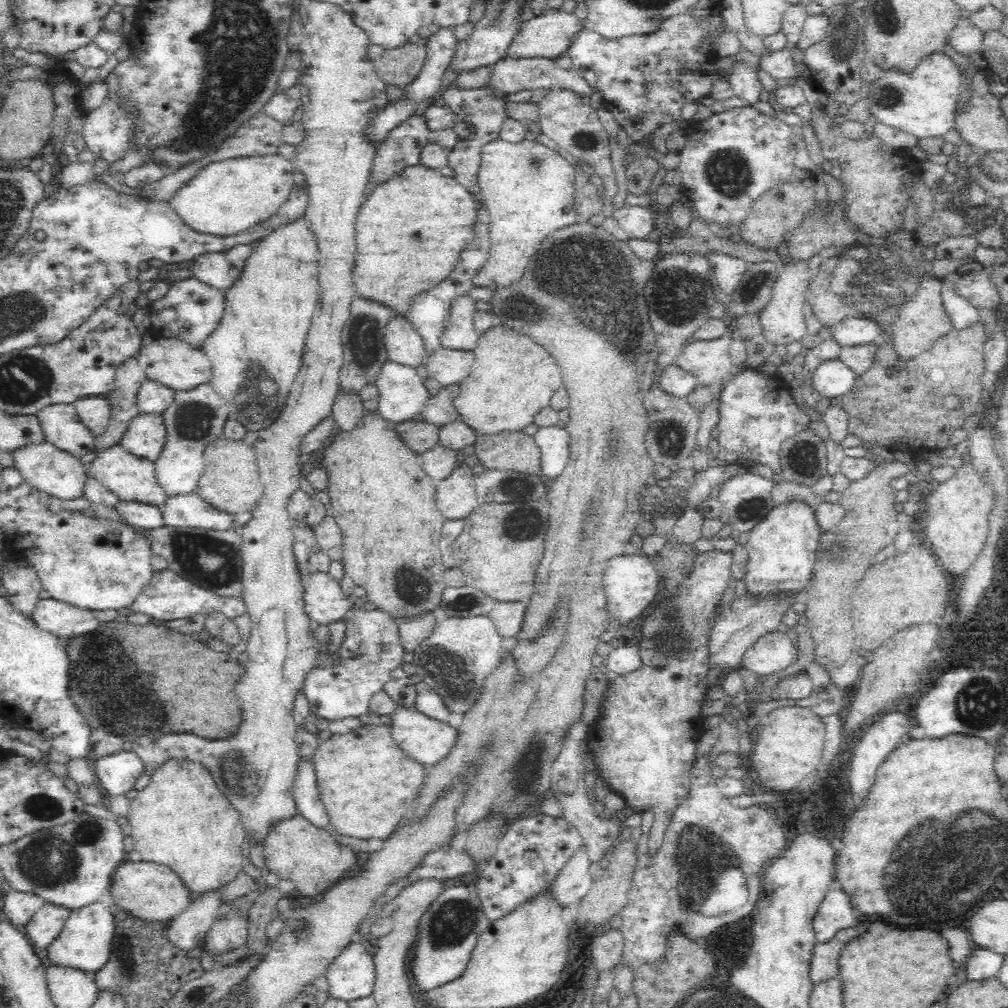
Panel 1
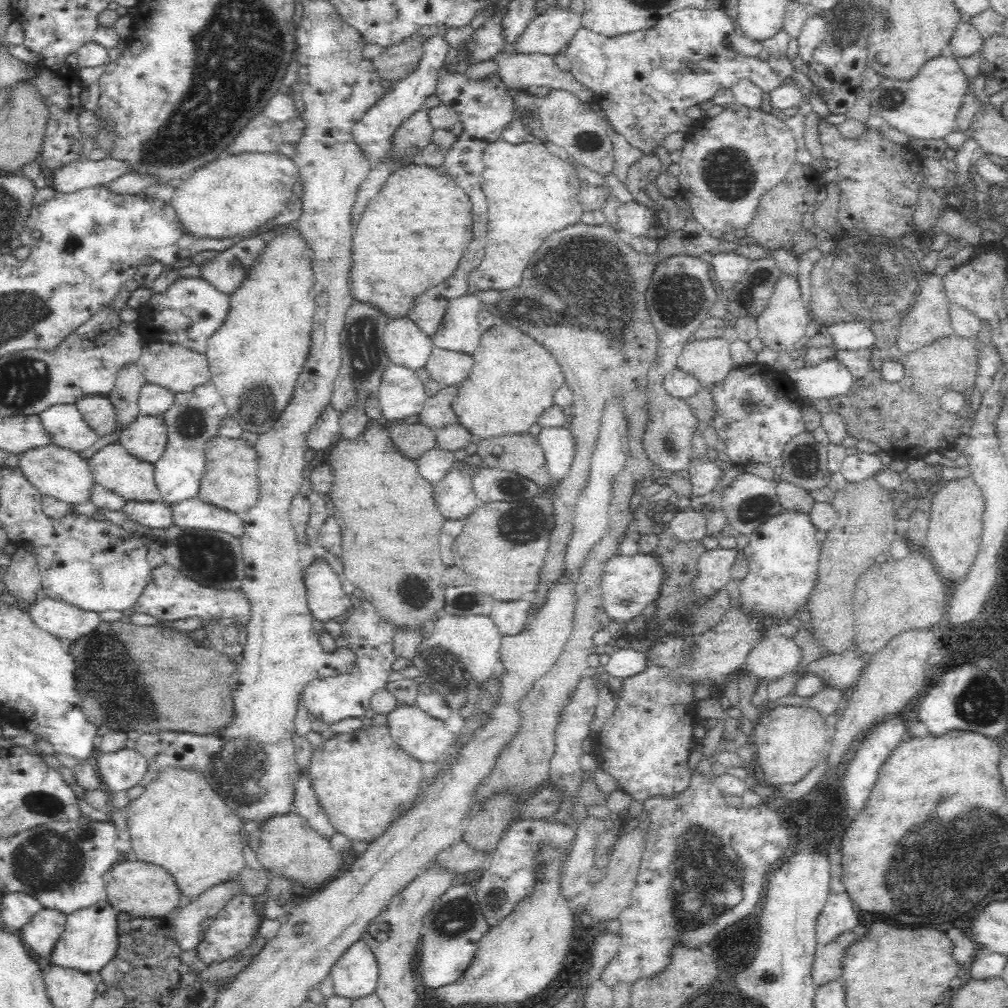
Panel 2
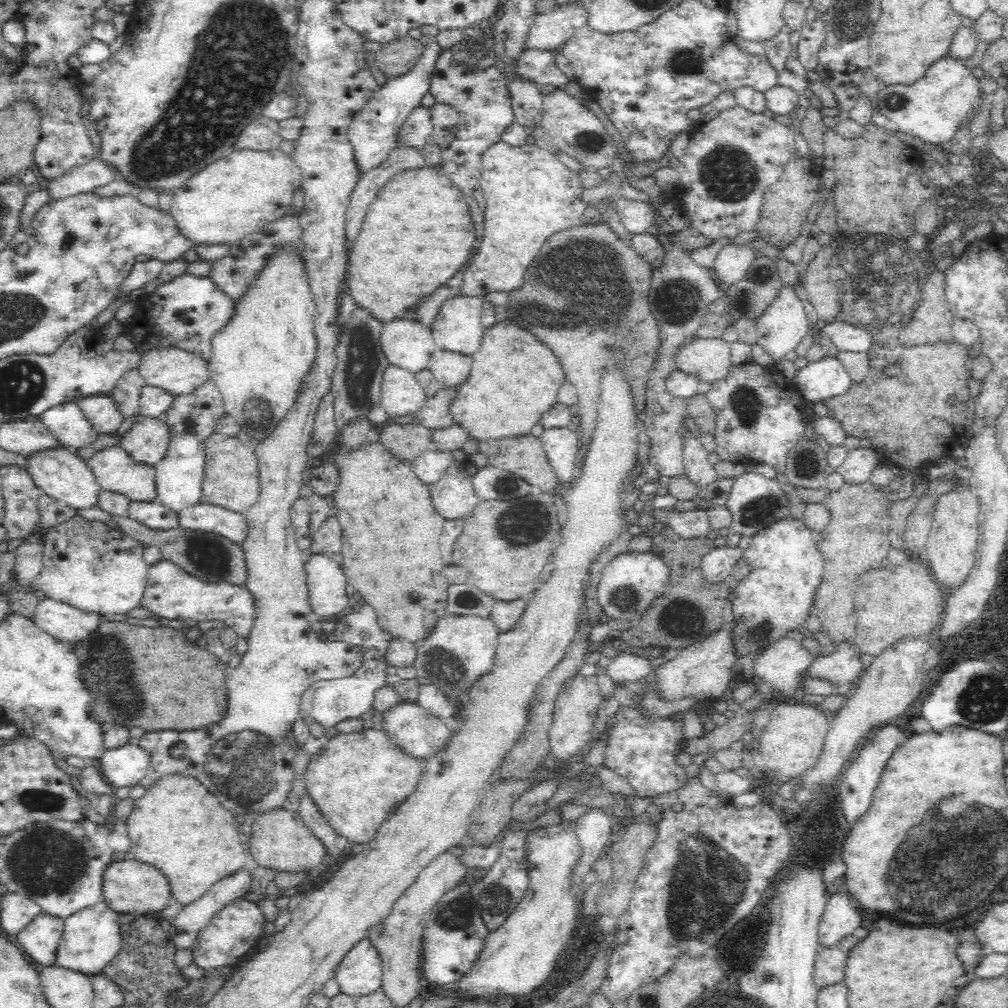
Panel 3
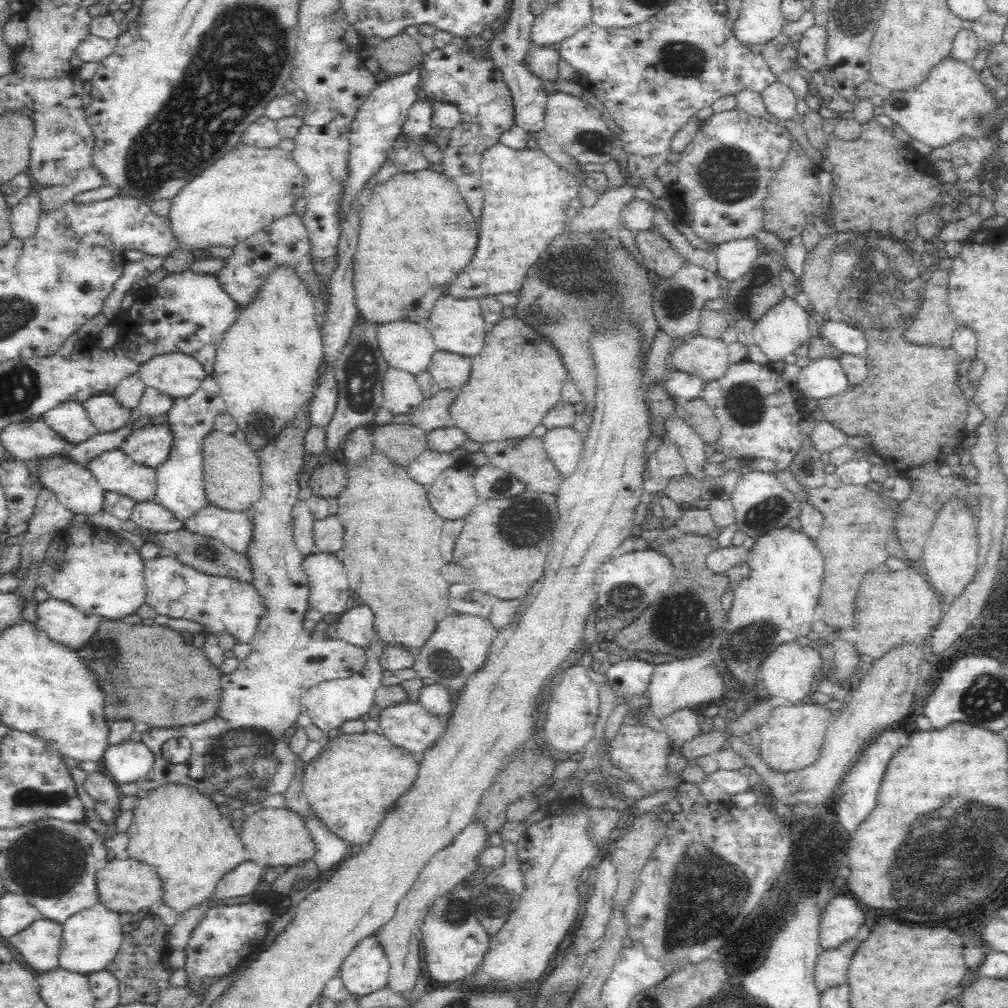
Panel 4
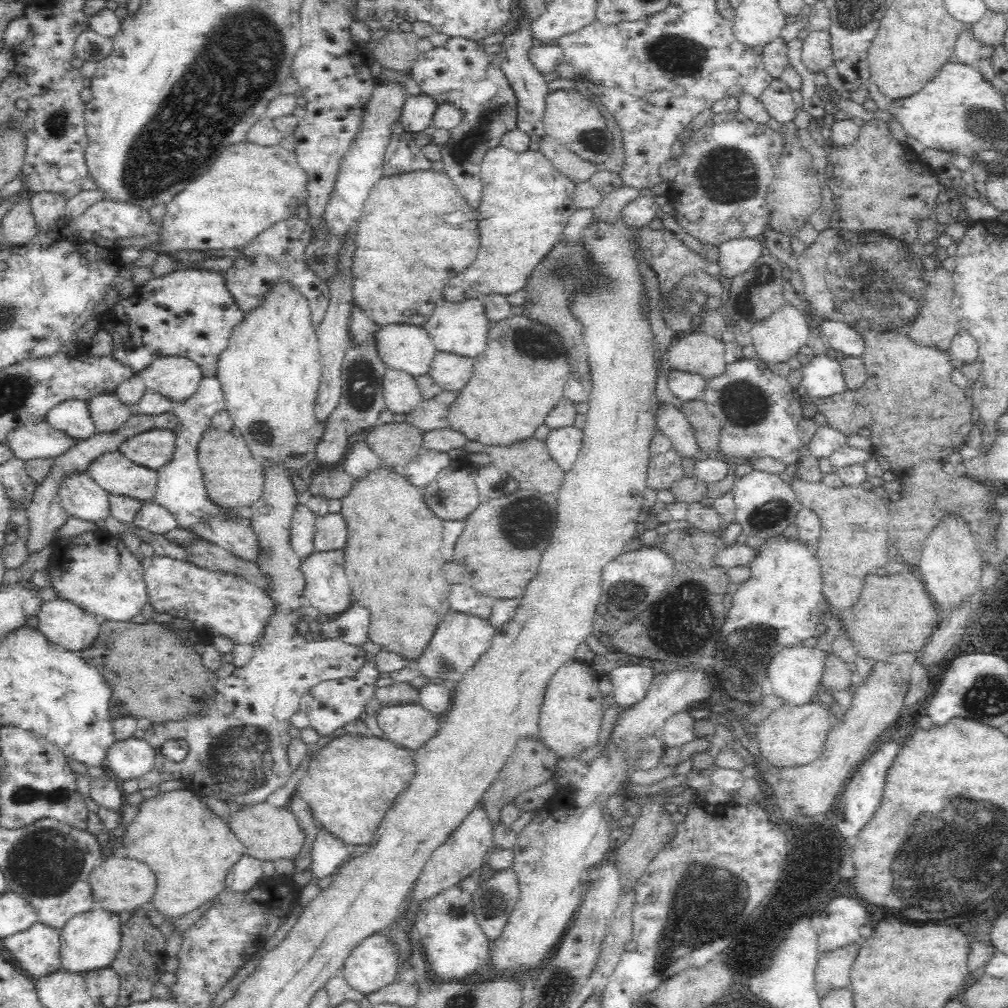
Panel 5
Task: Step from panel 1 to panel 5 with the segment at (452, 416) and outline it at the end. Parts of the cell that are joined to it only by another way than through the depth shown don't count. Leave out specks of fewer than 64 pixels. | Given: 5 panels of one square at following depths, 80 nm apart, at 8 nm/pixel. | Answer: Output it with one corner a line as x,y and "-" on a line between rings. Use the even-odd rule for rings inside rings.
441,391
432,398
423,399
414,410
405,414
405,422
424,432
450,427
449,408
456,397
457,393

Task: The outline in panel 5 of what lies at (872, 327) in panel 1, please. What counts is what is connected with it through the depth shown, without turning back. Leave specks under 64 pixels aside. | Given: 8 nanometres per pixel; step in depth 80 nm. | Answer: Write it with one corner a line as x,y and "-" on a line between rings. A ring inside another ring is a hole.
825,319
821,325
822,334
828,336
832,349
842,351
845,356
860,357
865,348
864,340
849,323
837,319

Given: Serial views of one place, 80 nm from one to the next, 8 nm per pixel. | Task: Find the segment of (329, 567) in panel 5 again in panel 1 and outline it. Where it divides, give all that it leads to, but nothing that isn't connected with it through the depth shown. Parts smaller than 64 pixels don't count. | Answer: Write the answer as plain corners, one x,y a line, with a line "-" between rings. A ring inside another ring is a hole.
314,572
302,579
304,609
312,623
329,625
341,620
352,610
349,596
342,592
339,582
329,574

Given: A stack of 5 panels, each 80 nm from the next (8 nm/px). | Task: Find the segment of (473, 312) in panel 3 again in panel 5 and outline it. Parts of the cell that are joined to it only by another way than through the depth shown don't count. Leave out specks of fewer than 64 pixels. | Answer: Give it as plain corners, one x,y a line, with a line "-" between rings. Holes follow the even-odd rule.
444,298
437,300
428,320
421,325
428,331
438,351
471,359
485,349
487,334
491,327
485,315
482,299
466,299
458,302

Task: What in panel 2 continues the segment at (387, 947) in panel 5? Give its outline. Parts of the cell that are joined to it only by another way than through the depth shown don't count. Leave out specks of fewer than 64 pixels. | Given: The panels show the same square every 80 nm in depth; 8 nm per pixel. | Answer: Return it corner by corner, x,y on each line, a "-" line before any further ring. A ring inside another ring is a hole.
361,938
344,951
328,973
334,994
350,1000
374,994
378,975
376,957

